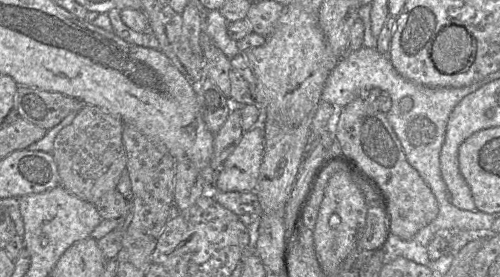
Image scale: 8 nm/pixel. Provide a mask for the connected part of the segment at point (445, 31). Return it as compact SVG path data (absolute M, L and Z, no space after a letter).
M463 26L443 27L431 54L436 69L445 74L462 72L470 61L475 45L475 38Z

